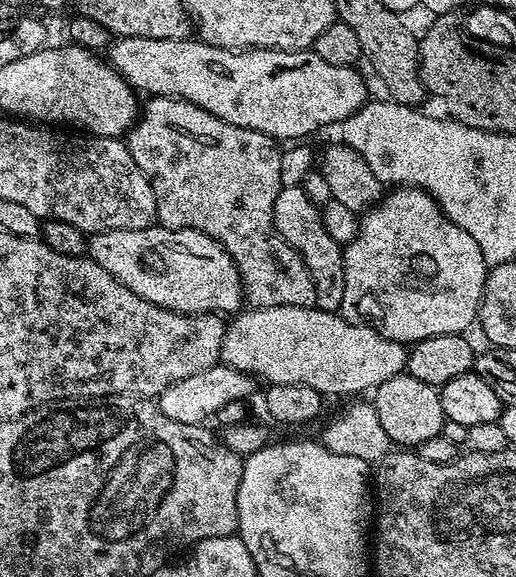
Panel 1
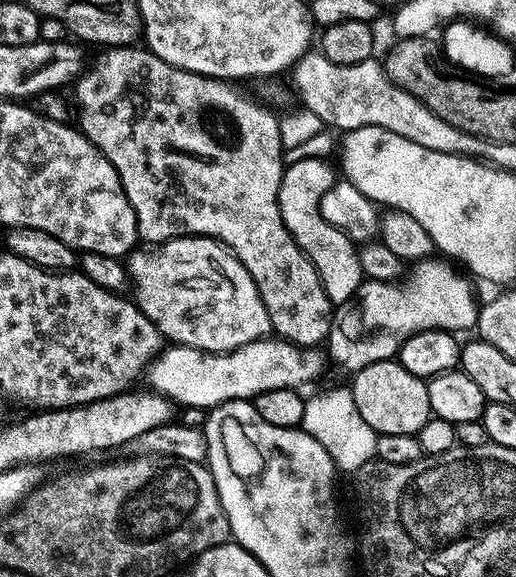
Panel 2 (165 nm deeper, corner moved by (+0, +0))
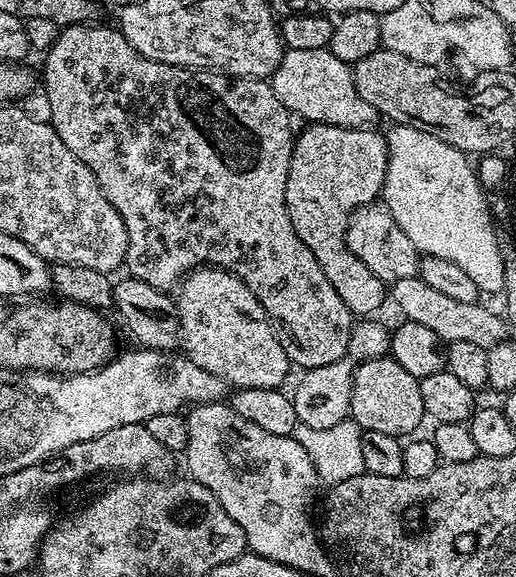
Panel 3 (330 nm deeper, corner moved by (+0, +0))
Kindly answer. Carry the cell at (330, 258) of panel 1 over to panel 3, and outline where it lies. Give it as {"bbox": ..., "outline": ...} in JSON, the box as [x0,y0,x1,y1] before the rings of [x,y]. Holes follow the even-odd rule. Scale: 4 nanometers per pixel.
{"bbox":[286,123,388,318],"outline":[[[309,123],[308,129],[304,133],[297,135],[294,140],[294,147],[292,149],[292,161],[290,162],[290,170],[288,171],[288,177],[286,178],[286,206],[288,207],[288,213],[290,214],[290,222],[294,226],[294,230],[298,234],[298,238],[302,238],[302,242],[310,250],[310,254],[314,254],[314,258],[318,258],[318,266],[322,266],[322,274],[326,274],[326,278],[330,278],[330,286],[334,286],[334,290],[338,290],[338,298],[342,298],[342,302],[346,302],[346,306],[352,311],[353,317],[356,318],[368,318],[371,312],[376,312],[383,306],[384,300],[386,304],[386,284],[376,277],[364,263],[361,262],[354,253],[348,248],[348,242],[346,239],[346,229],[348,221],[353,212],[357,208],[363,208],[371,205],[372,200],[381,195],[384,190],[384,179],[388,173],[388,142],[383,135],[380,136],[376,132],[368,132],[367,127],[363,128],[335,128],[332,124],[314,124]]]}

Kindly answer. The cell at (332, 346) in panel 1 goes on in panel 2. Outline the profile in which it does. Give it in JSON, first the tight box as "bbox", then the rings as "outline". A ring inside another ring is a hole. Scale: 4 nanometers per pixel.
{"bbox":[146,340,325,408],"outline":[[[255,340],[232,352],[203,352],[197,348],[170,346],[154,360],[146,374],[151,387],[177,405],[217,408],[231,400],[252,400],[266,390],[299,389],[324,372],[325,353],[319,347],[302,348],[289,340]]]}

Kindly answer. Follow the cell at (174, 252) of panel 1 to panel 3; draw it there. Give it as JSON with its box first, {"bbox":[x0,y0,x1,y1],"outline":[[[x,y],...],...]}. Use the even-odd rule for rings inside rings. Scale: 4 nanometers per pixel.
{"bbox":[176,266,290,388],"outline":[[[197,266],[179,281],[178,289],[179,288],[180,293],[176,296],[176,312],[180,315],[178,332],[182,337],[182,346],[184,342],[185,349],[183,348],[183,351],[186,353],[189,360],[193,360],[199,368],[205,368],[214,374],[218,374],[225,382],[236,388],[280,388],[281,385],[283,385],[283,380],[288,376],[288,368],[290,369],[289,358],[282,350],[282,346],[276,337],[276,332],[273,330],[268,317],[264,315],[264,308],[258,302],[258,298],[241,282],[241,280],[239,280],[239,278],[233,276],[231,272],[225,272],[223,268],[215,266]]]}

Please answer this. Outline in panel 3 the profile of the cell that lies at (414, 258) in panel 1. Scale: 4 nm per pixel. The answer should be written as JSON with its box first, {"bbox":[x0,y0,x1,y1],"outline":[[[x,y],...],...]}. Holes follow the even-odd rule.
{"bbox":[291,322,390,431],"outline":[[[360,322],[353,327],[347,358],[326,366],[307,369],[301,375],[304,377],[297,382],[296,392],[291,393],[292,405],[299,423],[306,424],[316,431],[327,431],[330,426],[338,426],[338,422],[349,419],[352,406],[353,362],[379,360],[387,357],[390,352],[389,329],[384,329],[380,324],[368,323],[372,322]]]}

